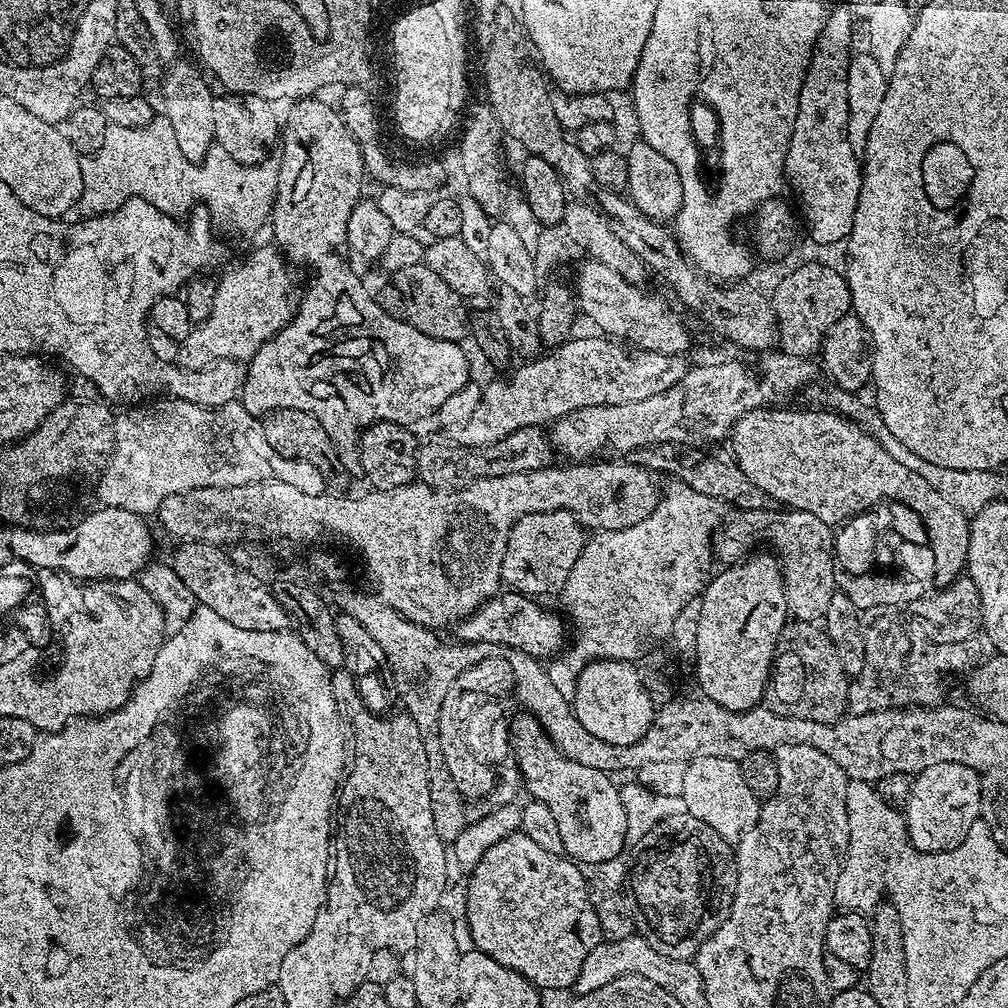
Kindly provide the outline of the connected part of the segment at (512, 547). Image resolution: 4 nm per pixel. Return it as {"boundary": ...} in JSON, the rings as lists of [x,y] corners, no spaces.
{"boundary":[[[566,510],[526,514],[510,530],[502,558],[501,581],[523,596],[555,597],[566,586],[570,570],[583,552],[586,532],[577,516]]]}

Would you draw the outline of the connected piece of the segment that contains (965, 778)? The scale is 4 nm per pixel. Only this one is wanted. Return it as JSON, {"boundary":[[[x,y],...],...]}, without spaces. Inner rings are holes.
{"boundary":[[[938,762],[938,766],[926,766],[926,770],[915,773],[912,781],[912,789],[910,790],[910,798],[906,802],[906,806],[902,809],[905,825],[908,827],[908,841],[913,844],[920,852],[945,852],[946,850],[954,850],[966,838],[966,834],[972,831],[973,824],[977,823],[982,816],[982,777],[980,773],[975,772],[970,766],[962,766],[954,762]]]}

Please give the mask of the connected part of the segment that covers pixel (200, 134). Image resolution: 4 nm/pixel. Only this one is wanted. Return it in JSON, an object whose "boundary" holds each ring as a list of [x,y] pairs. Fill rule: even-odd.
{"boundary":[[[176,58],[172,64],[163,69],[160,95],[164,98],[162,109],[163,119],[174,126],[174,138],[178,138],[178,150],[188,160],[201,161],[212,148],[216,135],[214,134],[214,95],[213,89],[208,89],[204,81],[205,73],[199,67],[195,68],[188,60]]]}

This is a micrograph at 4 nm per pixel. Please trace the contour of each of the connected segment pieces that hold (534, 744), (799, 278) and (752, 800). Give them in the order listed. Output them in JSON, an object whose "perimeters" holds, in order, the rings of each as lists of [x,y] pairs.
{"perimeters":[[[[513,715],[510,720],[510,747],[516,758],[516,765],[520,767],[519,779],[528,787],[527,795],[550,806],[550,814],[554,814],[554,822],[558,822],[558,834],[562,834],[565,856],[584,866],[603,866],[608,860],[616,860],[624,844],[629,843],[626,810],[622,806],[617,781],[612,781],[615,779],[607,772],[582,766],[582,762],[574,762],[565,756],[557,748],[555,739],[546,731],[545,725],[535,715],[532,716]]],[[[828,264],[798,265],[777,282],[770,299],[776,315],[779,351],[795,356],[815,357],[828,331],[852,312],[850,286],[844,273]]],[[[698,758],[683,765],[678,794],[684,799],[683,811],[698,818],[710,830],[722,834],[729,842],[735,842],[756,824],[762,801],[746,786],[737,761],[730,758]]]]}

